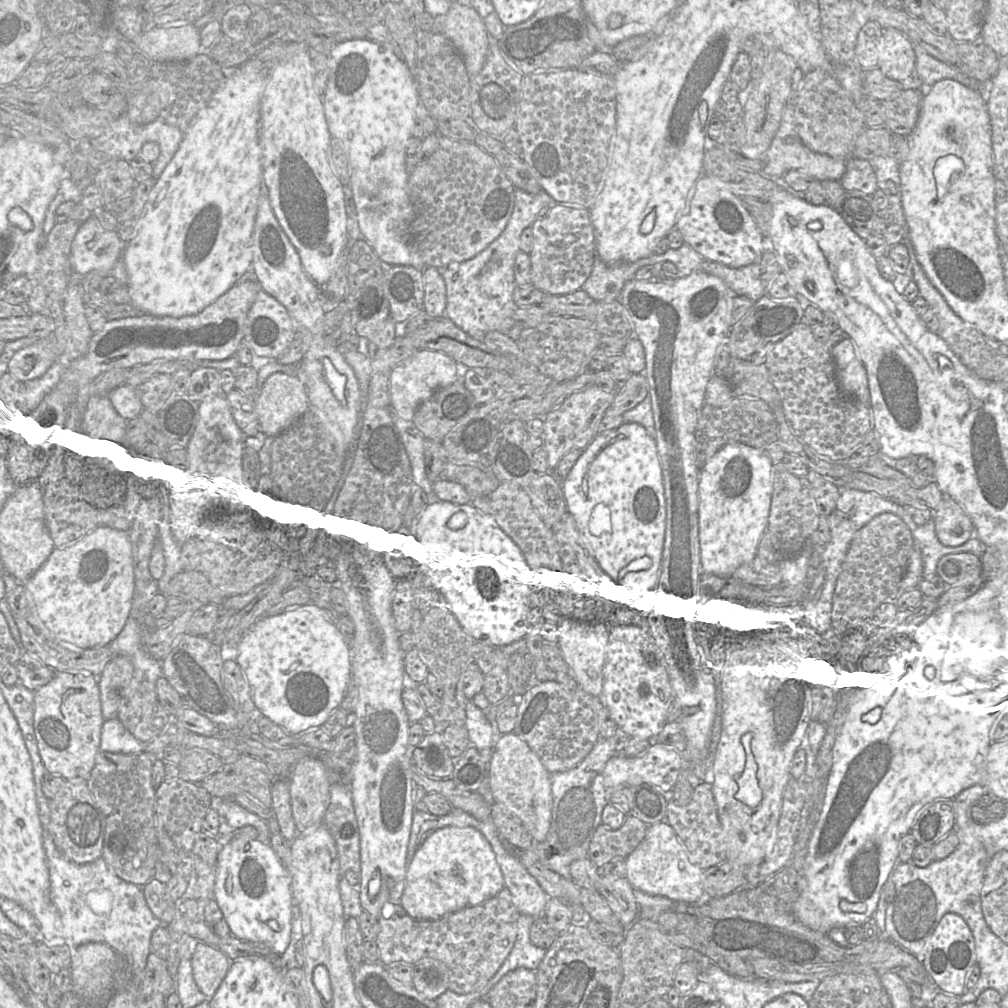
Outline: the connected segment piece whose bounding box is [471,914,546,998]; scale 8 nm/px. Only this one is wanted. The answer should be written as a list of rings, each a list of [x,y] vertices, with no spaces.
[[[521,914],[518,919],[518,933],[515,940],[514,946],[509,953],[508,957],[505,959],[496,974],[488,981],[488,983],[482,988],[475,992],[476,994],[481,994],[481,998],[485,998],[492,987],[499,982],[499,980],[505,976],[507,973],[517,969],[517,968],[527,968],[532,971],[536,971],[543,960],[546,950],[535,946],[530,939],[530,928],[533,923],[534,917],[530,915]]]

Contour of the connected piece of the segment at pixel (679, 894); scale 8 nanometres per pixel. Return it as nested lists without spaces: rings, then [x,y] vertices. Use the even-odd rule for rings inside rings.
[[[666,820],[648,825],[642,842],[626,857],[625,877],[634,889],[688,905],[705,898],[703,872],[690,861],[674,829]]]

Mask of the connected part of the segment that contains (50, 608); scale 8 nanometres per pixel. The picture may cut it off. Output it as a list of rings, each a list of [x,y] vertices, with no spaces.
[[[99,521],[92,529],[64,547],[54,547],[43,565],[25,582],[38,615],[59,643],[76,652],[109,645],[123,629],[132,607],[135,568],[132,534],[127,527]]]

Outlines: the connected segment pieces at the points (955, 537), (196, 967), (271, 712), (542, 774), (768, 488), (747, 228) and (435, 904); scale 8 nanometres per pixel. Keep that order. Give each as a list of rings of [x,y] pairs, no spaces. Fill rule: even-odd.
[[[944,496],[932,519],[937,540],[946,548],[959,547],[974,536],[969,517],[951,498]]]
[[[201,942],[196,944],[191,958],[193,978],[208,999],[218,990],[231,963],[218,947]]]
[[[311,601],[275,616],[262,616],[235,646],[237,660],[251,688],[259,712],[293,735],[299,744],[302,735],[323,727],[331,712],[340,707],[351,679],[350,647],[341,625],[327,611]]]
[[[516,732],[502,735],[492,751],[489,784],[493,802],[503,804],[520,819],[532,838],[538,842],[546,839],[552,821],[551,775],[539,756]]]
[[[744,444],[721,447],[701,468],[698,483],[698,523],[700,559],[703,574],[731,578],[734,571],[751,563],[767,527],[772,496],[772,462],[765,450]]]
[[[704,175],[695,186],[688,214],[681,215],[675,224],[675,229],[680,231],[684,243],[703,258],[731,268],[759,262],[768,247],[768,240],[744,208],[741,199],[722,186],[715,186],[709,177]]]
[[[446,826],[431,834],[407,865],[400,905],[414,919],[439,920],[468,906],[482,904],[505,886],[496,855],[473,827]]]

